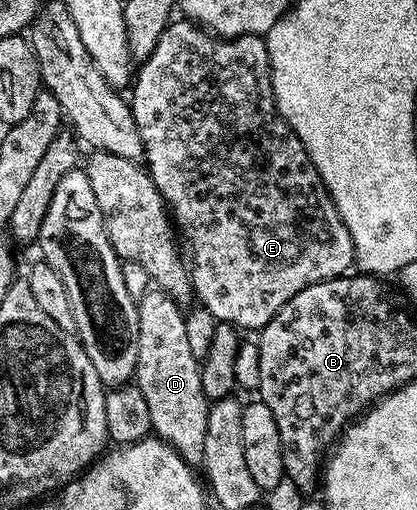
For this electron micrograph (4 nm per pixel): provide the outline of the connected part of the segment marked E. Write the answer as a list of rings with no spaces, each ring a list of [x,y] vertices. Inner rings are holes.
[[[170,21],[163,36],[159,36],[159,44],[155,44],[155,52],[151,52],[146,62],[140,63],[135,81],[131,86],[131,91],[133,90],[131,105],[135,124],[139,128],[139,136],[145,145],[143,162],[150,178],[153,179],[155,188],[165,199],[165,205],[171,211],[176,229],[180,231],[183,238],[185,233],[185,238],[189,241],[189,250],[193,253],[191,277],[196,301],[204,310],[211,312],[211,316],[215,316],[218,322],[226,322],[242,331],[257,332],[272,320],[275,312],[279,312],[279,308],[283,308],[287,300],[291,300],[291,296],[303,292],[303,288],[348,275],[354,269],[351,232],[347,232],[347,228],[341,223],[339,212],[315,164],[311,164],[299,136],[281,119],[281,113],[277,110],[277,101],[273,98],[273,73],[269,67],[269,49],[265,47],[264,37],[260,34],[244,34],[238,38],[219,38],[195,22],[177,21]]]

